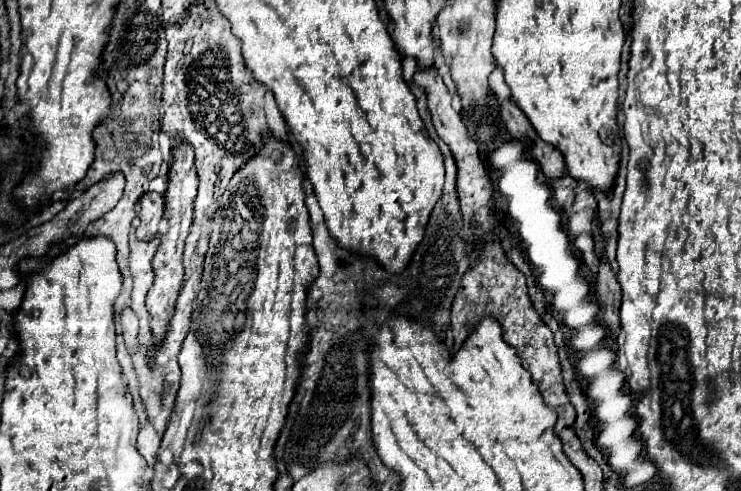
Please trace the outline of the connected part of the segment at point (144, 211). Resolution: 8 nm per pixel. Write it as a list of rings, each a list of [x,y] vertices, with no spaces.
[[[144,192],[140,196],[140,226],[136,228],[138,240],[152,240],[158,234],[158,222],[164,214],[164,198],[156,192]]]

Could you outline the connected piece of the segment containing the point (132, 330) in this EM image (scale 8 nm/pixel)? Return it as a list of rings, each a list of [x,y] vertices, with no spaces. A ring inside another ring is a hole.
[[[126,308],[122,314],[122,336],[124,336],[124,342],[130,350],[130,354],[136,354],[136,350],[138,350],[138,318],[130,308]]]

